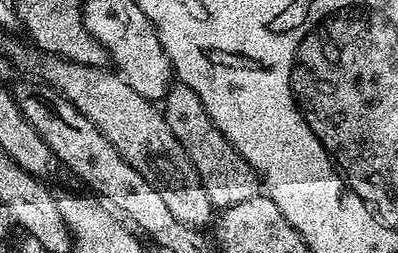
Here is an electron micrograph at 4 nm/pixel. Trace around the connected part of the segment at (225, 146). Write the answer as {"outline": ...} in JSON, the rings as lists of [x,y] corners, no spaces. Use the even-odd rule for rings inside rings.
{"outline":[[[180,82],[174,83],[165,94],[163,111],[167,126],[171,126],[171,134],[175,134],[175,138],[189,155],[189,160],[195,166],[203,190],[207,190],[214,209],[229,208],[231,205],[245,202],[247,198],[258,195],[257,171],[213,125],[207,110],[203,110],[203,102],[199,102],[199,94],[195,94],[195,90]]]}

